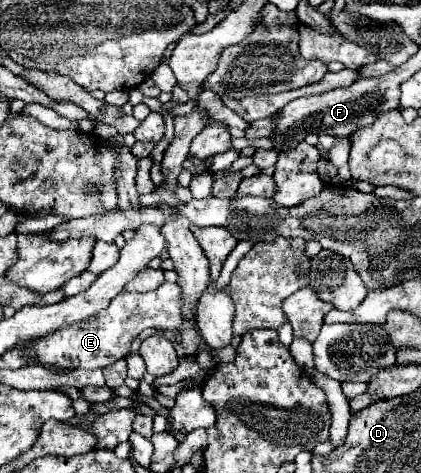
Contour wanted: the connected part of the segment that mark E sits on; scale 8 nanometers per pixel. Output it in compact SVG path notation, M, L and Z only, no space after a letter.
M173 282L161 284L161 288L153 292L121 292L111 304L97 312L93 318L85 322L77 322L77 326L67 326L65 330L55 330L37 342L27 342L21 346L33 348L35 356L43 364L55 364L61 368L105 368L119 358L129 354L131 342L145 328L161 328L163 332L181 332L183 328L183 300L181 288Z

